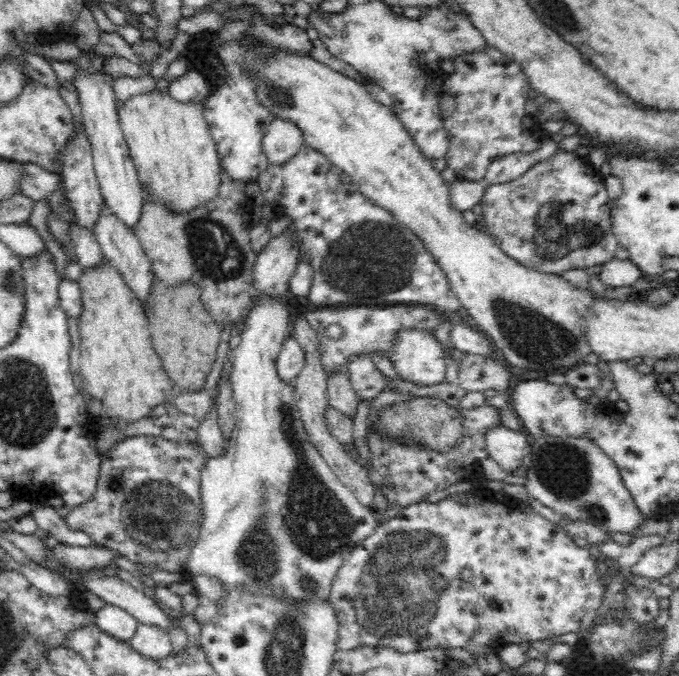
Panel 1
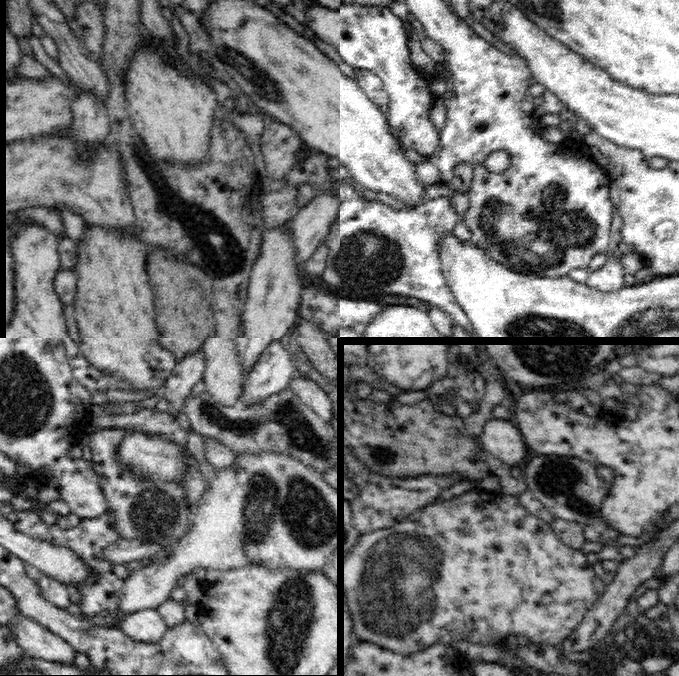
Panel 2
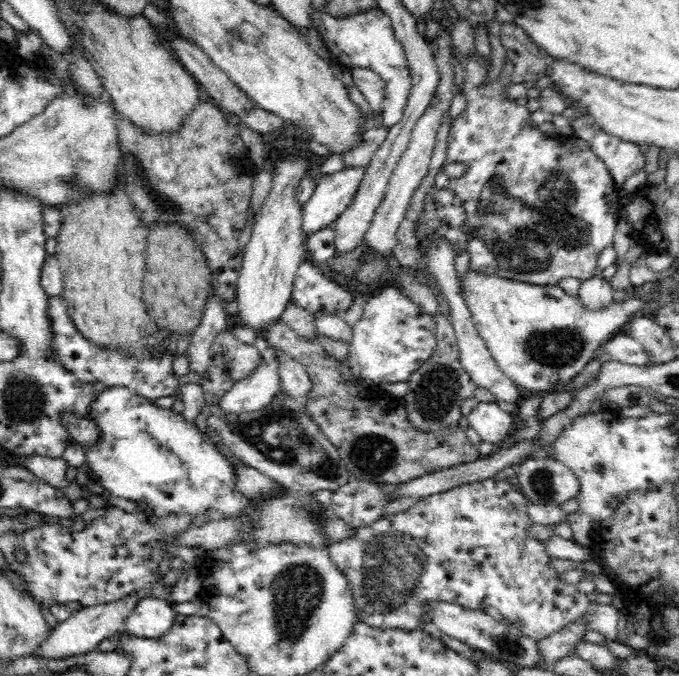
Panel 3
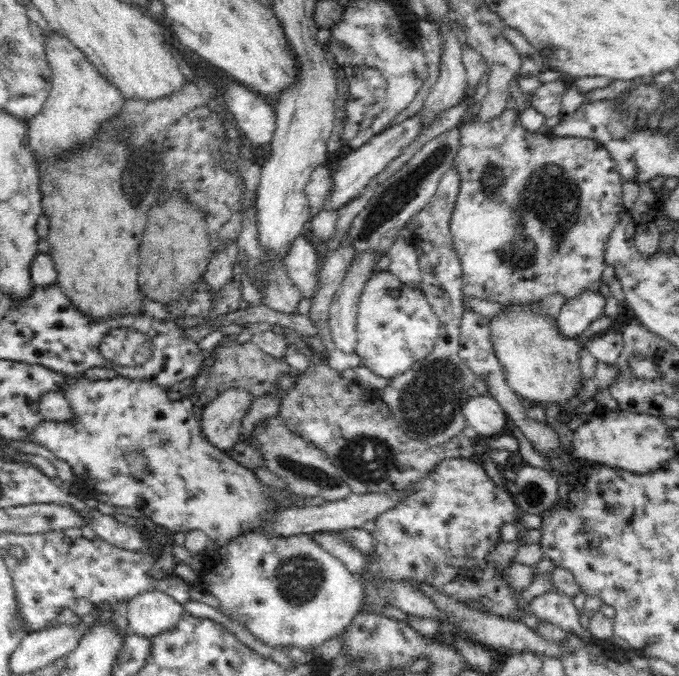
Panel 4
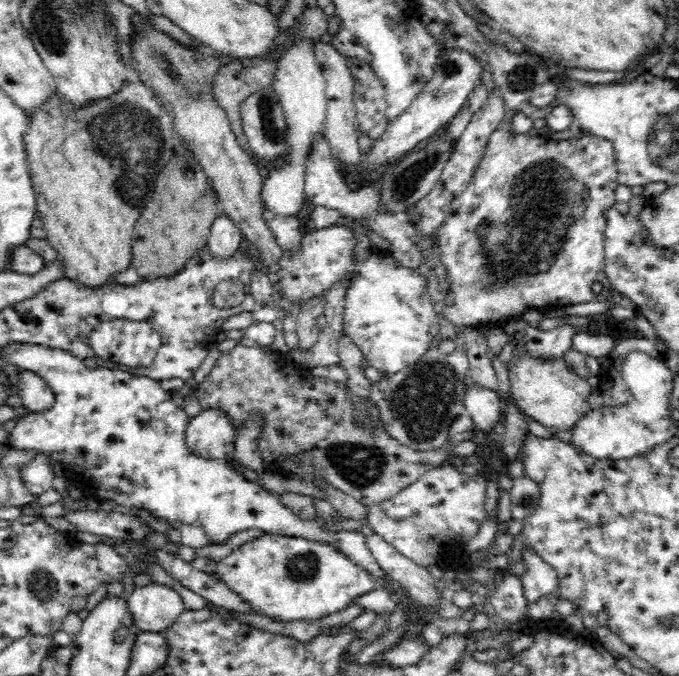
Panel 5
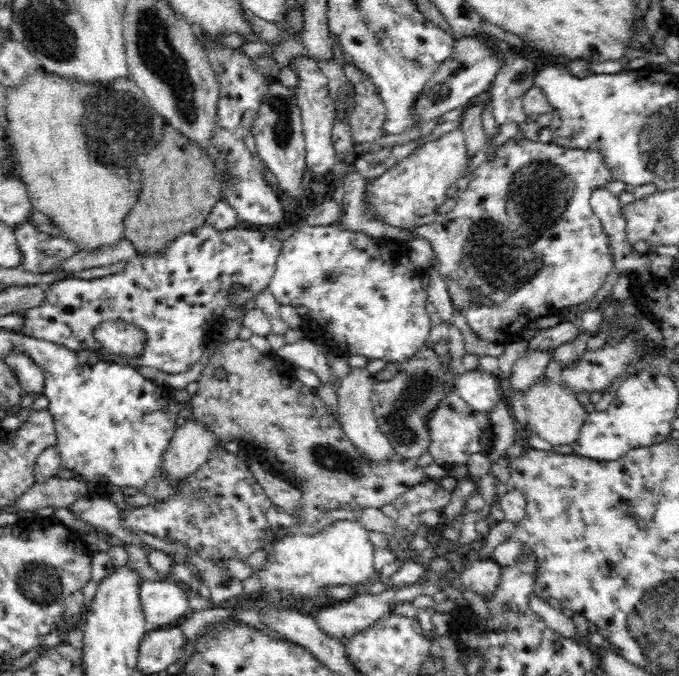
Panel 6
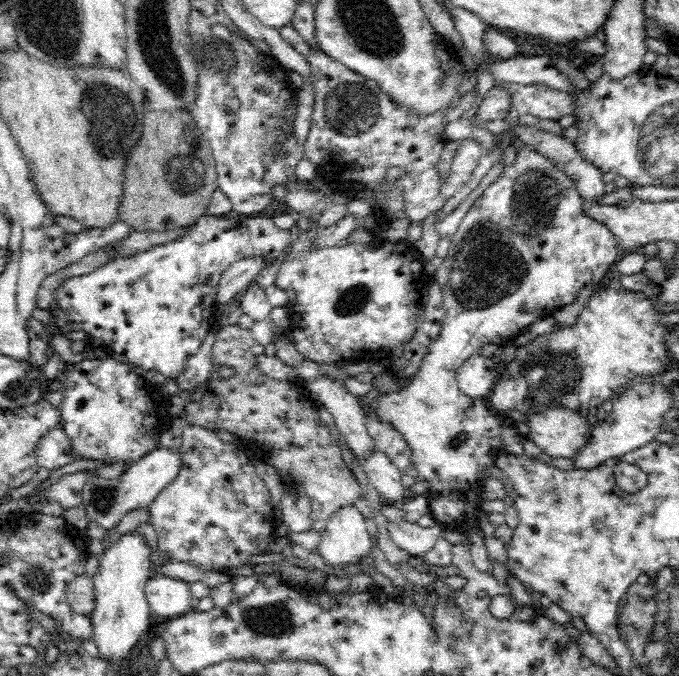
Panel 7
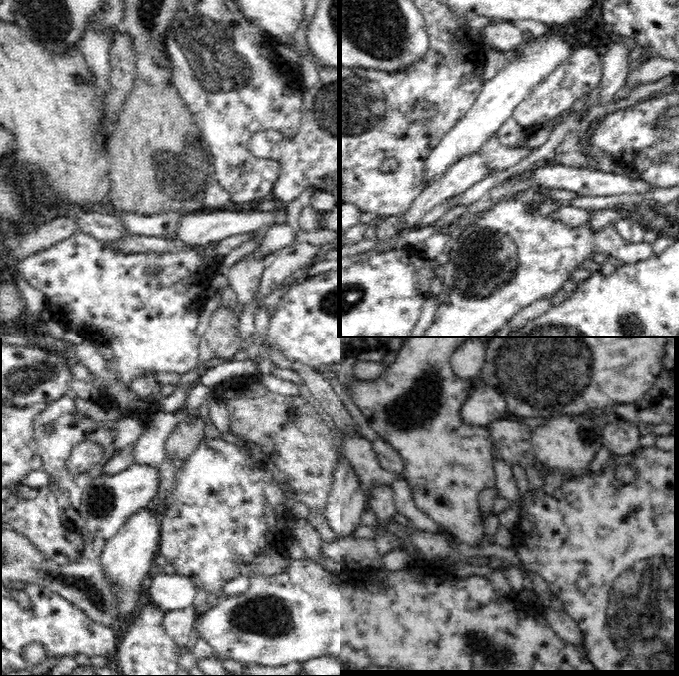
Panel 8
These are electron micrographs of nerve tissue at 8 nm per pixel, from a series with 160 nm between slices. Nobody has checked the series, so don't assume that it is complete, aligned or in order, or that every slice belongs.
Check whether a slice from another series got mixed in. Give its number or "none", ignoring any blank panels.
none

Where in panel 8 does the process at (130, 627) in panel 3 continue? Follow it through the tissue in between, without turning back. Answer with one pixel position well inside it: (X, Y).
(170, 592)

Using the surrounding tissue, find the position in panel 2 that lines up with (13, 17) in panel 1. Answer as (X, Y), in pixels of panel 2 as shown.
(18, 16)

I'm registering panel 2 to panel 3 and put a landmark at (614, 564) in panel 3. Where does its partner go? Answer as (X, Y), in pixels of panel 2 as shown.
(618, 570)

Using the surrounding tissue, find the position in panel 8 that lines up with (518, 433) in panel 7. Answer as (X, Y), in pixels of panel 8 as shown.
(513, 427)

